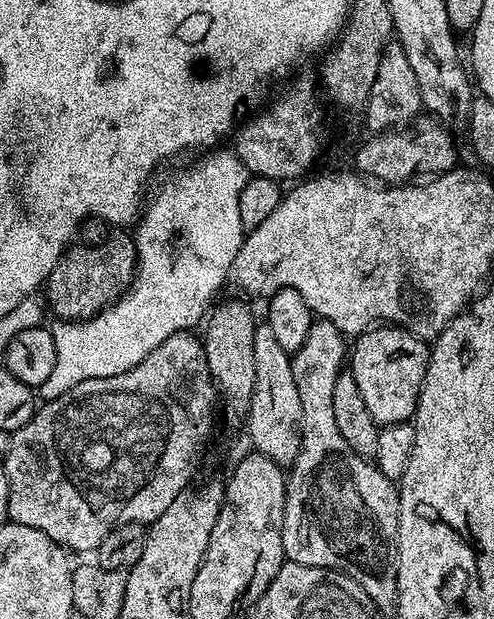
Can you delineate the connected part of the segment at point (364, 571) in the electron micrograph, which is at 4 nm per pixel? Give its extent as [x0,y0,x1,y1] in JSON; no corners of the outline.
[283,319,399,594]

